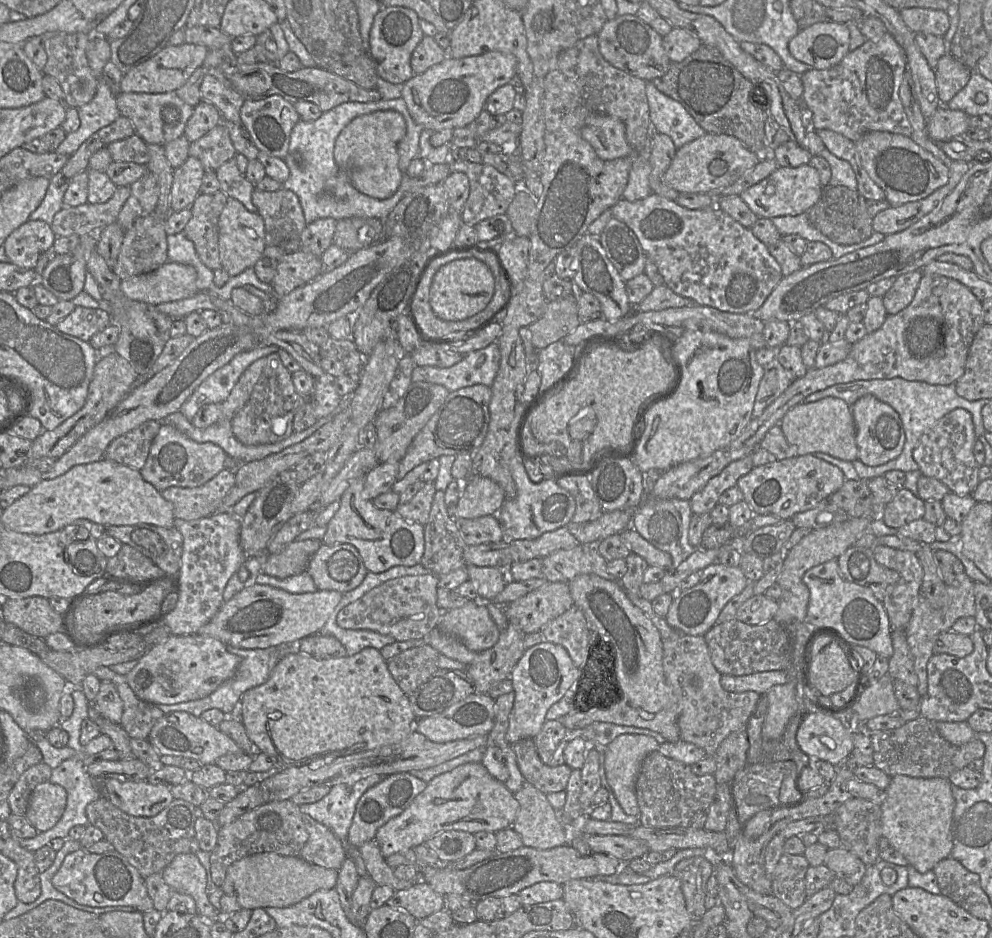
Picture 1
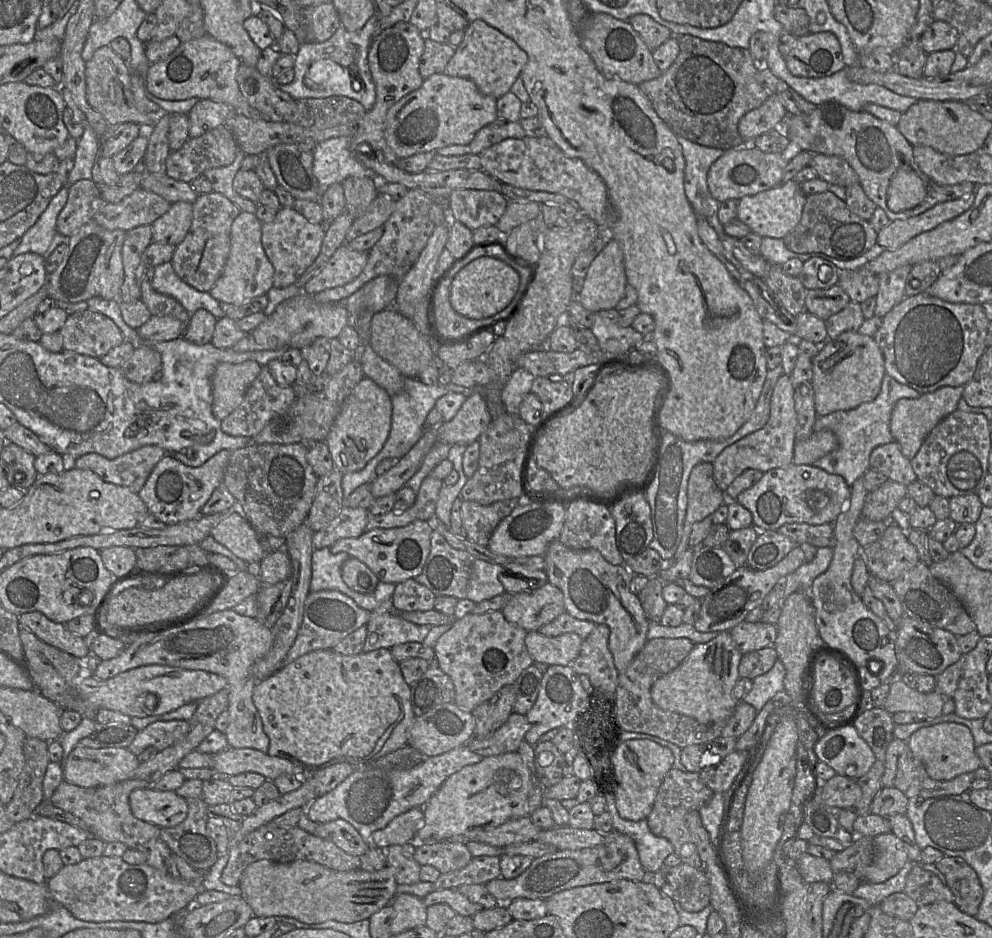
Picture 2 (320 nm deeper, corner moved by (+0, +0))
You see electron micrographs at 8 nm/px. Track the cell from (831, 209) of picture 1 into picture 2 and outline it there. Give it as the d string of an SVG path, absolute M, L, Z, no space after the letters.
M828 190L807 195L799 223L783 241L795 253L822 252L838 260L853 260L876 244L877 231L869 221L850 211L844 200Z

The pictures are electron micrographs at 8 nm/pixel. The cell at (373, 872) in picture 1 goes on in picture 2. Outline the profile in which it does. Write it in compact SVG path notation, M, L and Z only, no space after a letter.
M343 819L319 823L313 835L331 841L346 853L355 856L364 855L370 848L370 844L363 840L355 827Z

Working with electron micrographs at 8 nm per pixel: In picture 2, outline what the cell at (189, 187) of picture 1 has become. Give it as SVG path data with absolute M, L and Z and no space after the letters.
M177 201L152 224L152 239L163 244L178 245L186 237L192 223L193 204Z

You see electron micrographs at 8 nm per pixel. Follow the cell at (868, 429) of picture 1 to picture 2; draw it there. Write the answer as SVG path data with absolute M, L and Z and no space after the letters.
M897 442L874 448L869 458L870 469L882 473L888 480L909 485L917 479L910 460L903 455Z

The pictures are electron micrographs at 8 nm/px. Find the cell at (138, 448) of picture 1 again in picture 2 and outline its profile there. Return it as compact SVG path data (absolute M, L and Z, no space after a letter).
M146 445L108 459L97 453L88 453L73 461L73 467L91 470L104 481L126 486L139 493L156 464L167 452L155 445Z

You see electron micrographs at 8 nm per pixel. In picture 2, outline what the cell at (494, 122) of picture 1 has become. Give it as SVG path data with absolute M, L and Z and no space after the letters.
M497 118L482 127L469 144L452 144L436 151L440 155L477 154L507 138L523 138L526 133L518 122Z

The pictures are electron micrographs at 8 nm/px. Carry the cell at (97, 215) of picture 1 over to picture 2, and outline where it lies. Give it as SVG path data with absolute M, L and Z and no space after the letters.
M138 188L118 203L104 202L92 221L106 229L128 231L140 225L151 225L171 204L154 192Z

